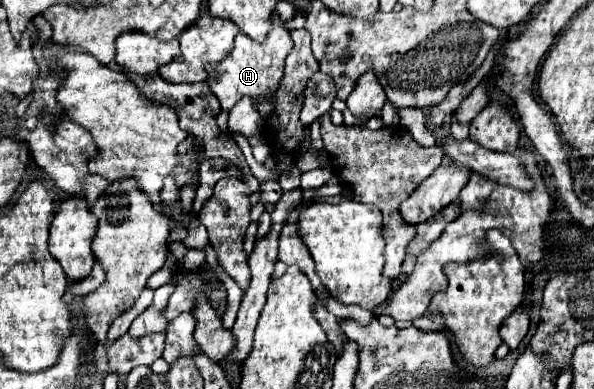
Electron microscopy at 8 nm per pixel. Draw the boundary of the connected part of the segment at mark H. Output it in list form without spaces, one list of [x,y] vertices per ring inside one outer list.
[[[282,27],[272,29],[268,33],[266,43],[262,43],[262,45],[252,41],[248,35],[238,33],[232,53],[220,65],[214,67],[214,73],[218,75],[218,79],[208,81],[212,93],[220,101],[222,111],[230,111],[242,97],[250,97],[254,107],[258,107],[262,101],[270,99],[270,95],[274,95],[274,91],[278,89],[278,85],[284,77],[284,59],[288,55],[288,51],[292,51],[292,39],[290,39],[290,33]]]

